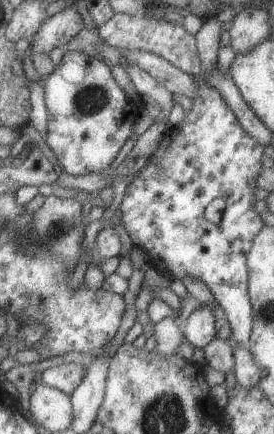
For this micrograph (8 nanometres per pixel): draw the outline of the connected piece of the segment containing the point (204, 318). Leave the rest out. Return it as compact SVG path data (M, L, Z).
M203 307L195 309L181 326L185 342L196 349L203 349L215 338L214 317Z

